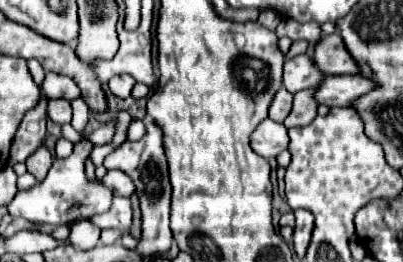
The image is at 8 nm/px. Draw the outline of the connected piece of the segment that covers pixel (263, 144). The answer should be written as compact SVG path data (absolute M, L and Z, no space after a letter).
M263 120L251 134L251 148L263 158L275 158L289 144L287 128L273 120Z

